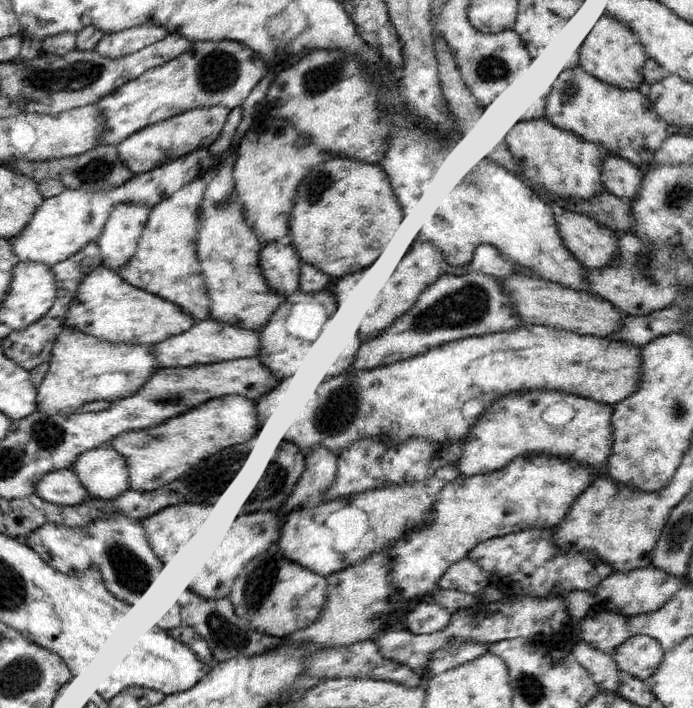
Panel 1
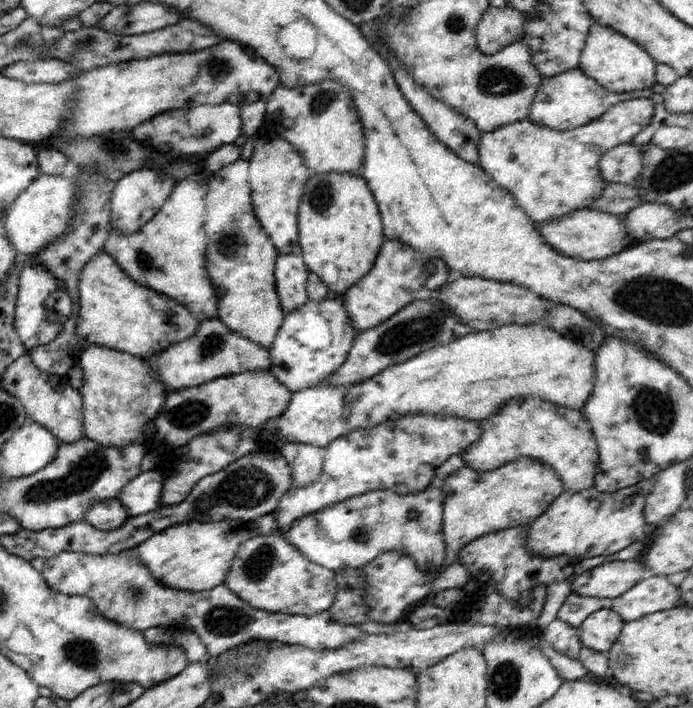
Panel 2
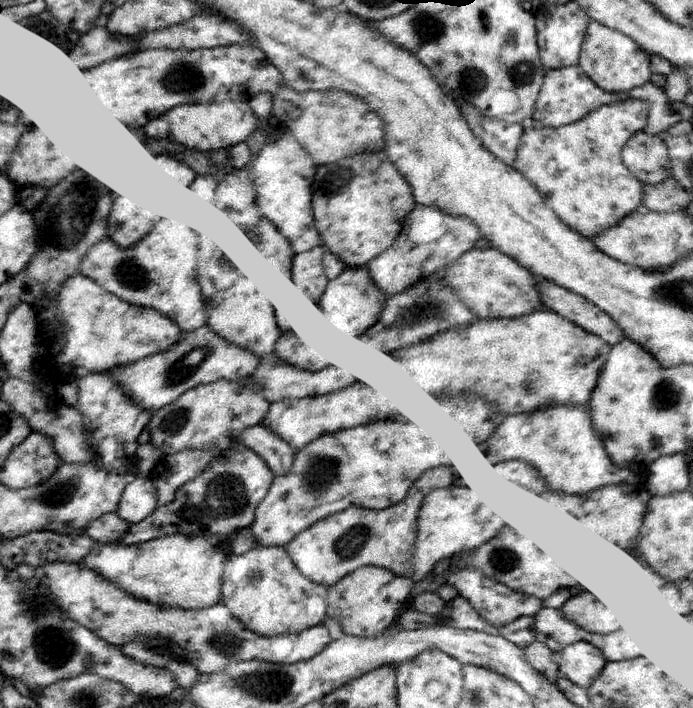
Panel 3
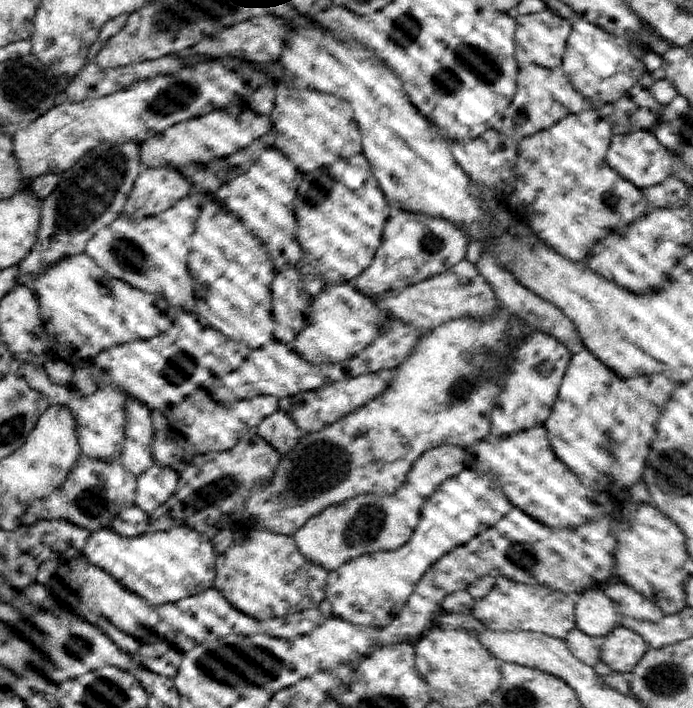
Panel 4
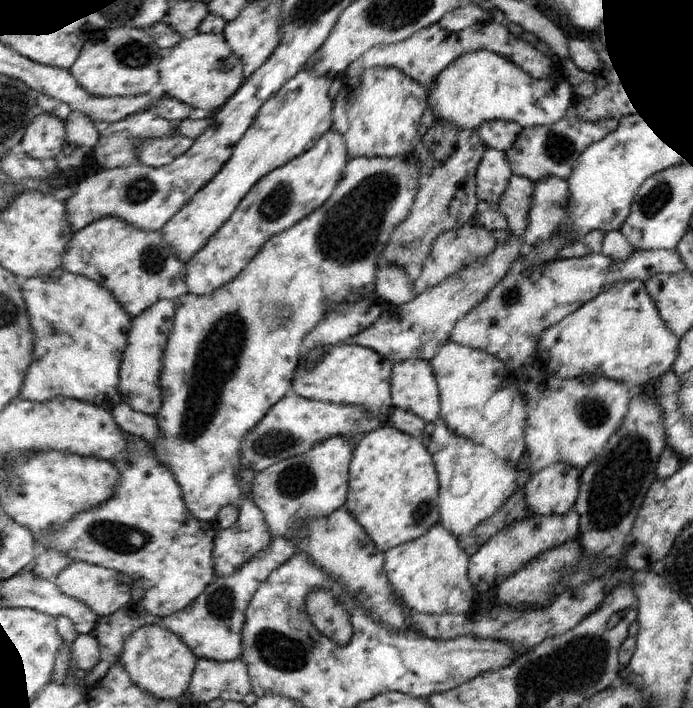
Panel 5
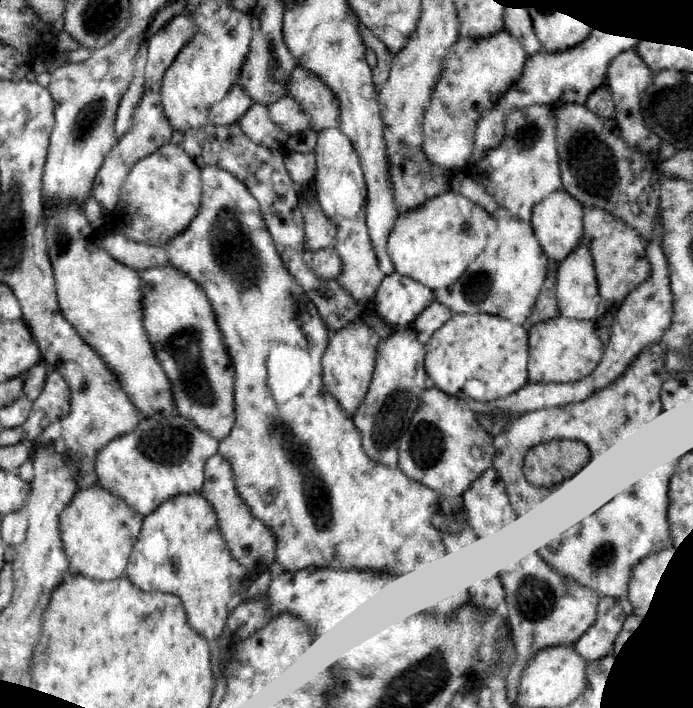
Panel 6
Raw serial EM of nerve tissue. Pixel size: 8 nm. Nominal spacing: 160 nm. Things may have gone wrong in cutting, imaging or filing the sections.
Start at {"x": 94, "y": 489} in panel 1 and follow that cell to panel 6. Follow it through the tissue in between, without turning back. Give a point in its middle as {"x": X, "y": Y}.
{"x": 257, "y": 125}

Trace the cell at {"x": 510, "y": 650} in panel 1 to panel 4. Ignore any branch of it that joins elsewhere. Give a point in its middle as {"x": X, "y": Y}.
{"x": 533, "y": 699}

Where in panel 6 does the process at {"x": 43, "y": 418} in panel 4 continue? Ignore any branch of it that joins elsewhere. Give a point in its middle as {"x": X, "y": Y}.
{"x": 323, "y": 37}

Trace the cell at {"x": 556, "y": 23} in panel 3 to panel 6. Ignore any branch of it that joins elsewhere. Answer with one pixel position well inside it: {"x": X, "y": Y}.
{"x": 597, "y": 641}

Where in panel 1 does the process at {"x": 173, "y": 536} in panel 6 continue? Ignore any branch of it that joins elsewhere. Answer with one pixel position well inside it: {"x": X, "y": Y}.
{"x": 678, "y": 401}

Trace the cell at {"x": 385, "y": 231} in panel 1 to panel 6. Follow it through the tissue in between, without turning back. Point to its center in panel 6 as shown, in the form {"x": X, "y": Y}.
{"x": 477, "y": 358}

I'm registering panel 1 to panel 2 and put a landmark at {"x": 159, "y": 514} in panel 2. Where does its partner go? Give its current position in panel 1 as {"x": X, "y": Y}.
{"x": 139, "y": 494}

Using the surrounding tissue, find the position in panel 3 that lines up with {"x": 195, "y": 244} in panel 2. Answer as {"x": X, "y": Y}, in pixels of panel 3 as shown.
{"x": 194, "y": 259}

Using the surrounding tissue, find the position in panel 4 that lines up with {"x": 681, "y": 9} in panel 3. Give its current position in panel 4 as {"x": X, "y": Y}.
{"x": 676, "y": 11}

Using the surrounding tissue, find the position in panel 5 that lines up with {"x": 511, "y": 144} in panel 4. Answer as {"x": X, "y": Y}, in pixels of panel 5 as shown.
{"x": 230, "y": 580}

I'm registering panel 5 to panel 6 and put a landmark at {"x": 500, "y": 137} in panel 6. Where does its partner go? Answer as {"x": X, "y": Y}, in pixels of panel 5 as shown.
{"x": 594, "y": 389}

